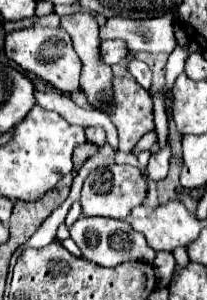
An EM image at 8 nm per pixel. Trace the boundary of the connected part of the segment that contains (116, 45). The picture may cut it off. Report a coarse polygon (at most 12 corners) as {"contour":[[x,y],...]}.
{"contour":[[103,40],[101,56],[117,64],[129,56],[127,42]]}

